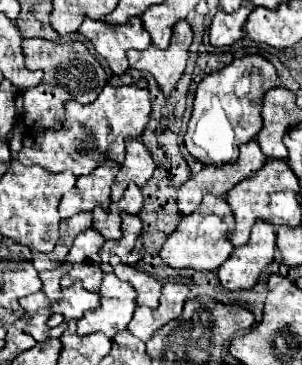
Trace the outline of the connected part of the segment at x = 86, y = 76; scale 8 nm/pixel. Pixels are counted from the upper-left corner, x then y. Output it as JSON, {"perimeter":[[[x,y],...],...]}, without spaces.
{"perimeter":[[[24,39],[22,41],[24,61],[28,69],[42,69],[44,79],[38,87],[24,91],[24,109],[22,123],[34,129],[60,129],[64,119],[64,103],[78,101],[90,103],[94,101],[102,87],[108,83],[108,77],[96,57],[86,49],[80,41],[46,41],[46,39]]]}

